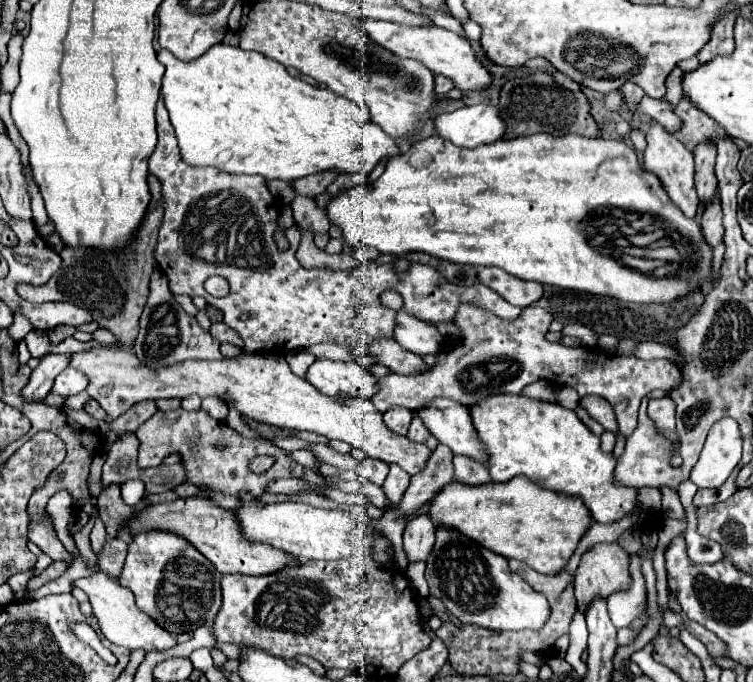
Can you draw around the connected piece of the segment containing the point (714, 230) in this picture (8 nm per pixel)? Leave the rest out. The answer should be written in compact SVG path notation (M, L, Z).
M715 194L715 202L707 206L703 212L703 222L701 222L701 232L711 248L719 246L723 242L723 224L721 224L721 206L719 206L719 194Z

